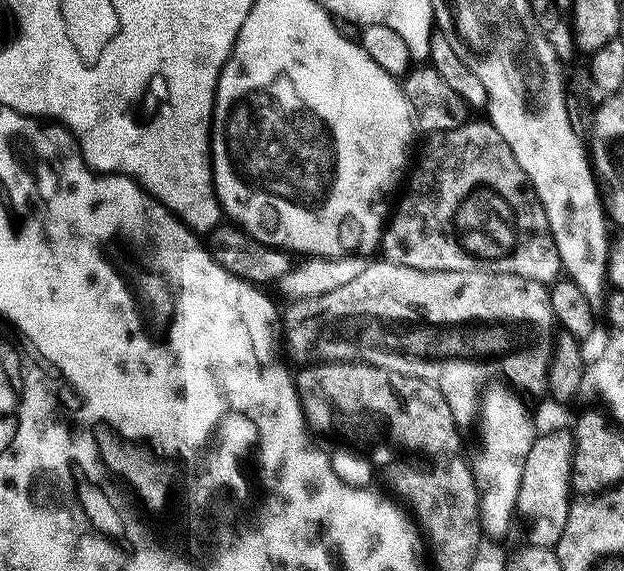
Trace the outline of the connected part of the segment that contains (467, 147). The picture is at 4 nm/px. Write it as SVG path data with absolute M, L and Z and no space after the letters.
M481 120L434 132L428 137L429 141L418 156L416 153L415 163L408 173L405 197L392 209L391 219L381 237L380 251L385 251L382 252L384 259L415 270L502 272L552 285L563 269L547 214L529 185L527 174L523 174L519 162L515 162L511 146L503 142L503 134L499 134L493 124Z

